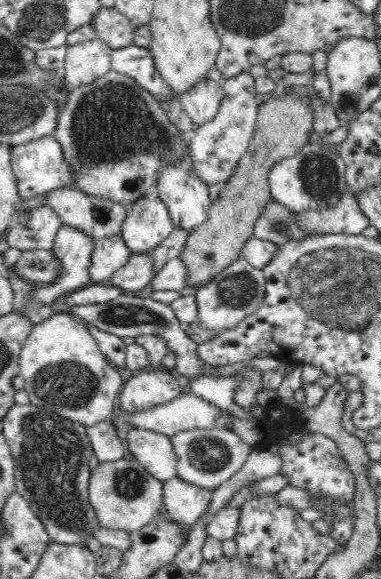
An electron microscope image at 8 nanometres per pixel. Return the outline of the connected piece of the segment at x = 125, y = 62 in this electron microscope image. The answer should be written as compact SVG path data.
M131 44L129 47L114 50L111 54L111 69L135 79L136 83L150 92L160 105L176 96L160 77L154 56L148 48Z

